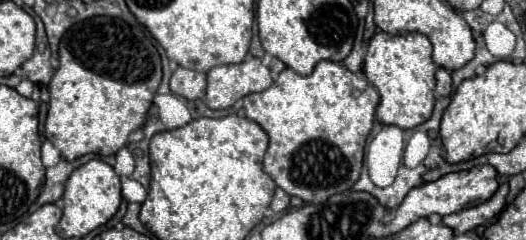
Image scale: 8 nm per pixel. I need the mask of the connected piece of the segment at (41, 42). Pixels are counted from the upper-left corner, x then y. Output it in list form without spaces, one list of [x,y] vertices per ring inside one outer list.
[[[37,19],[37,41],[35,41],[35,53],[31,59],[23,63],[23,71],[35,85],[47,85],[53,77],[51,67],[51,51],[47,47],[47,35],[43,29],[43,23]]]

